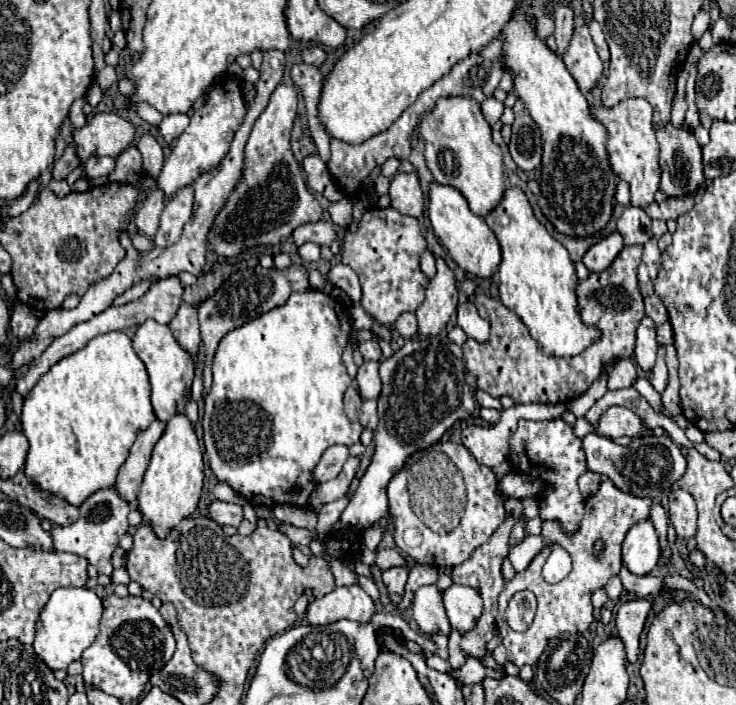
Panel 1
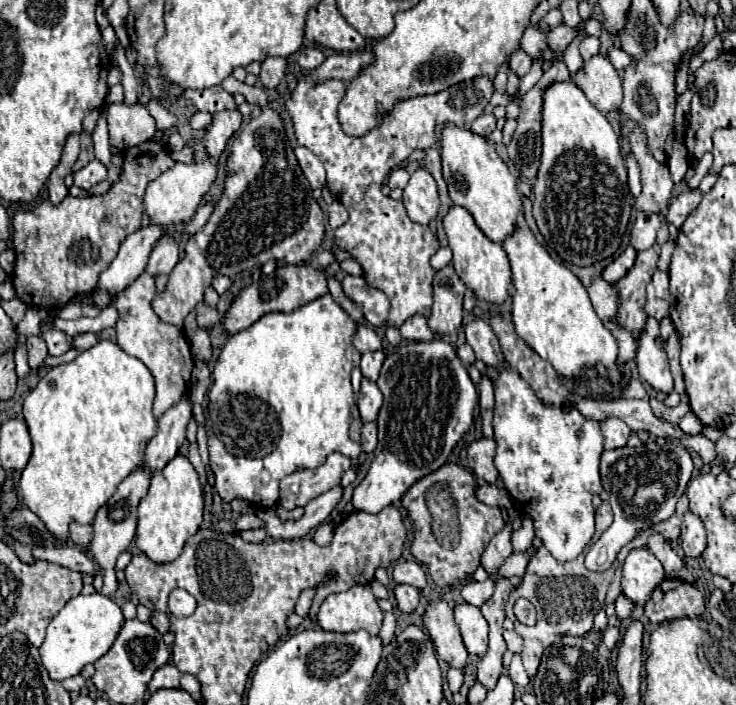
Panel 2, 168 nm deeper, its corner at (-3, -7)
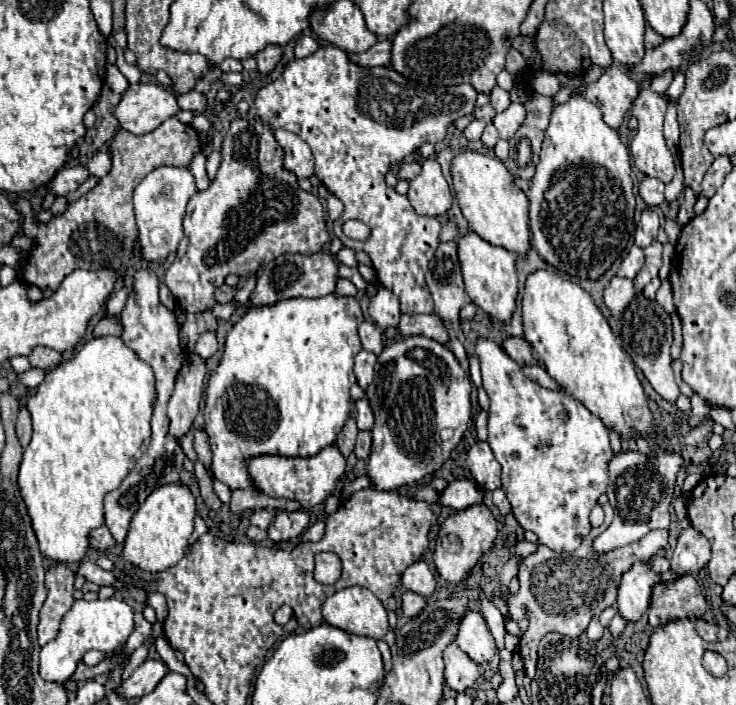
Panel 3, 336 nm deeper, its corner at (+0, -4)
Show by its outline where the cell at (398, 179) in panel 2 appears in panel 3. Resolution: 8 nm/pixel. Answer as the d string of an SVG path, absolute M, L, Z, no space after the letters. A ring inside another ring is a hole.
M413 162L413 164L401 164L399 166L399 170L397 170L397 176L399 176L399 180L411 180L411 178L415 178L417 174L421 172L421 162Z

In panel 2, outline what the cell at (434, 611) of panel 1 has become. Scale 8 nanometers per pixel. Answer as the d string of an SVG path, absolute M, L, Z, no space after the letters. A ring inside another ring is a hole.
M444 599L430 601L424 611L422 623L434 641L438 657L444 659L450 667L464 669L468 663L468 651L456 627L452 607Z

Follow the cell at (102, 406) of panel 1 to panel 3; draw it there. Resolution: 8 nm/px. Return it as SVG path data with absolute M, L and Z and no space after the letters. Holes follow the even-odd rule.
M101 336L101 338L91 338L89 342L83 344L83 348L73 356L73 360L59 364L57 368L49 370L45 380L39 384L37 394L33 398L27 400L27 410L33 416L33 438L29 442L29 446L23 452L23 462L21 462L21 470L19 470L19 490L21 496L25 500L41 554L51 560L51 562L63 562L63 564L79 564L87 550L89 550L89 534L105 524L103 518L103 496L111 490L117 490L121 486L121 480L135 468L135 462L147 452L149 448L149 440L151 440L151 410L153 410L153 400L155 400L155 378L153 378L153 370L149 368L149 364L145 364L143 360L137 358L137 354L127 348L123 344L121 338L117 336Z

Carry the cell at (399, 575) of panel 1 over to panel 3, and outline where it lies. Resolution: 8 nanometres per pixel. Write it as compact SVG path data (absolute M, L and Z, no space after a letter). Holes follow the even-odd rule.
M409 590L403 592L403 606L401 606L403 616L413 618L423 610L423 606L425 606L425 598L423 596L419 596L415 592L409 592Z

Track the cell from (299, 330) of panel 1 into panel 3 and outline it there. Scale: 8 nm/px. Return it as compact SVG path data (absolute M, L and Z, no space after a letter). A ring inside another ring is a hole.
M327 294L327 296L321 296L321 298L289 298L289 300L279 300L277 304L271 304L271 306L251 306L247 310L247 314L239 318L239 322L227 334L223 360L221 360L219 368L211 374L211 380L209 380L209 386L207 386L207 400L205 400L205 432L209 434L209 440L211 440L211 452L213 452L211 468L213 468L213 476L217 480L227 484L231 490L251 488L253 482L251 482L251 478L247 474L247 468L245 468L247 458L257 456L257 454L315 456L319 450L323 450L325 446L331 446L335 442L337 434L345 426L345 422L351 414L351 408L353 408L349 388L351 388L353 360L361 350L361 342L359 342L359 334L357 334L357 328L359 328L361 322L363 322L363 312L361 312L359 302L351 296L339 296L339 294Z

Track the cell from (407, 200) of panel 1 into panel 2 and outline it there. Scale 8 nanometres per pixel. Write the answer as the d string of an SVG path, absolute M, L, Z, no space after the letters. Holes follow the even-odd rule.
M416 169L404 187L404 207L412 221L420 225L428 225L432 217L436 217L440 209L438 189L432 175L426 169Z

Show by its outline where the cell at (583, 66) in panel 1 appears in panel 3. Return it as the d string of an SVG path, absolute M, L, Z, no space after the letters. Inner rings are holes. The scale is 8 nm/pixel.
M611 64L603 70L601 78L587 84L585 98L601 108L603 120L613 130L621 130L625 116L639 94L639 84L619 66Z

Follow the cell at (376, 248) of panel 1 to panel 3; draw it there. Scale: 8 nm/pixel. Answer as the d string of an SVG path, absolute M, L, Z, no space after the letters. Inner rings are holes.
M331 44L321 46L313 56L287 62L283 74L271 84L263 86L255 96L255 108L263 122L267 122L271 128L291 130L309 144L315 156L315 176L345 204L343 216L335 220L335 236L345 246L363 250L371 256L379 284L399 296L403 314L433 314L431 292L425 284L425 268L439 246L441 222L433 216L419 216L407 196L401 196L395 192L395 188L387 186L385 174L425 142L441 142L447 134L447 128L457 118L473 112L475 98L477 90L471 84L443 88L423 86L387 66L361 68L349 60L347 52ZM351 218L371 228L371 238L367 242L349 240L343 234L341 226Z

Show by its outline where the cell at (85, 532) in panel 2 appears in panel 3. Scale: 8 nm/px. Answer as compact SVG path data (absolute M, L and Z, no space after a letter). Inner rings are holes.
M101 526L101 528L97 528L97 530L91 532L91 546L95 550L109 550L109 548L117 546L117 542L113 540L111 532L105 526Z

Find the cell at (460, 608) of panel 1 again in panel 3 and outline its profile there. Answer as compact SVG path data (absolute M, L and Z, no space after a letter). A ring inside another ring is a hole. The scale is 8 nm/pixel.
M469 610L465 618L459 624L459 634L457 634L457 646L477 664L489 662L495 652L495 638L491 636L483 616L479 612Z

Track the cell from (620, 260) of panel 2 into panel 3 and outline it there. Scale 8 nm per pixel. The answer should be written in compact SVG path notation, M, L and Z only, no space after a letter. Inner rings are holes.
M633 246L633 248L629 250L627 258L623 260L623 264L621 264L617 276L621 276L621 278L635 278L637 272L643 268L643 264L645 264L643 250L641 250L639 246Z

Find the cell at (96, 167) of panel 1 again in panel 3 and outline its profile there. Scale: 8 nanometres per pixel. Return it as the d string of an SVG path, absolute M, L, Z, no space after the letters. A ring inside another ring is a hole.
M75 166L75 168L63 168L55 174L55 178L49 182L49 192L57 196L67 196L69 192L77 190L85 180L89 178L89 172L85 166Z

